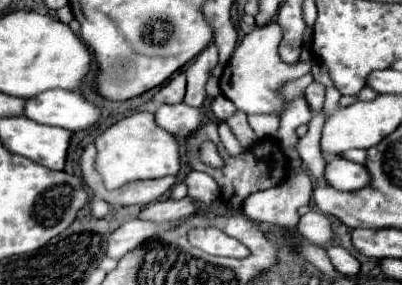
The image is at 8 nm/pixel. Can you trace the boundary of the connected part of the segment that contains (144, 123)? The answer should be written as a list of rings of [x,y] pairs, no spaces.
[[[138,112],[120,120],[118,124],[110,126],[98,140],[96,140],[98,156],[96,156],[96,170],[100,170],[106,188],[120,188],[134,180],[150,180],[162,178],[168,174],[180,172],[180,144],[174,134],[160,128],[154,122],[154,114]]]

